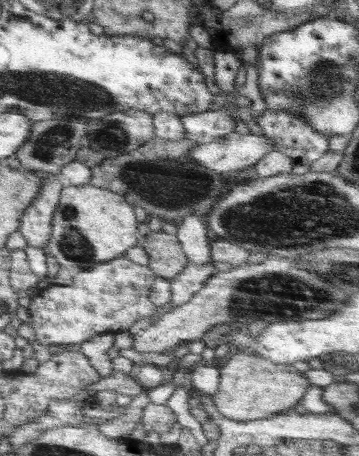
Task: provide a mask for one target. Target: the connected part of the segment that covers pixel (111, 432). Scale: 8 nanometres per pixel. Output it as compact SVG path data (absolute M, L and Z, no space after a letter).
M145 389L124 407L125 410L121 416L108 419L107 422L97 425L98 430L110 439L130 437L131 431L138 427L143 409L148 404L148 394Z

